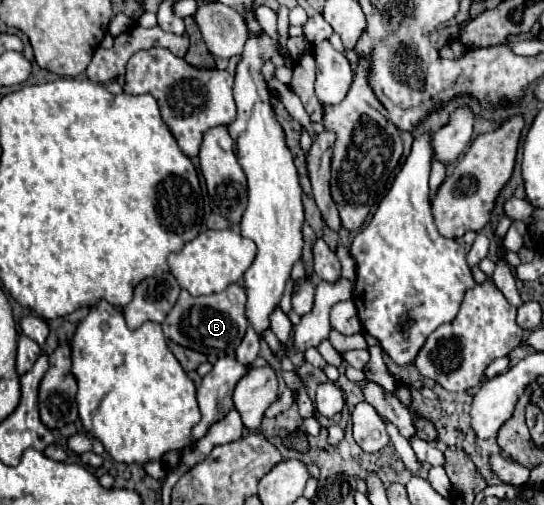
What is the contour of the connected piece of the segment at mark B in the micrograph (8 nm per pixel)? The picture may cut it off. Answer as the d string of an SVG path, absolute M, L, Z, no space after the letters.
M231 284L223 292L209 296L191 296L187 290L181 290L177 304L163 322L163 332L173 342L207 356L231 356L243 340L249 324L245 316L245 302L247 296L241 284Z

